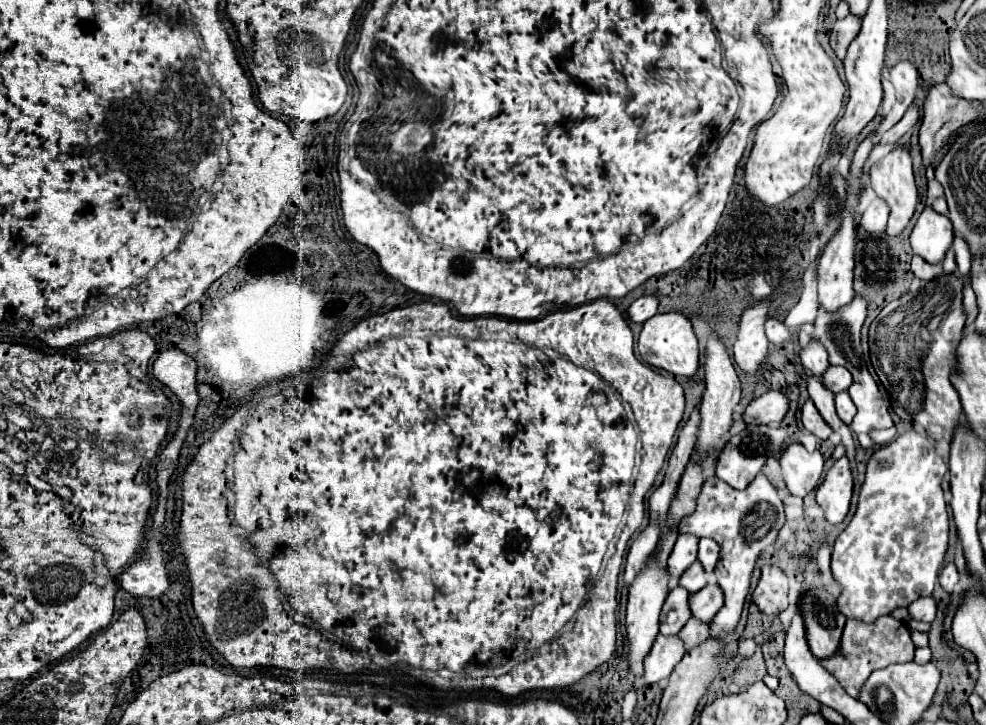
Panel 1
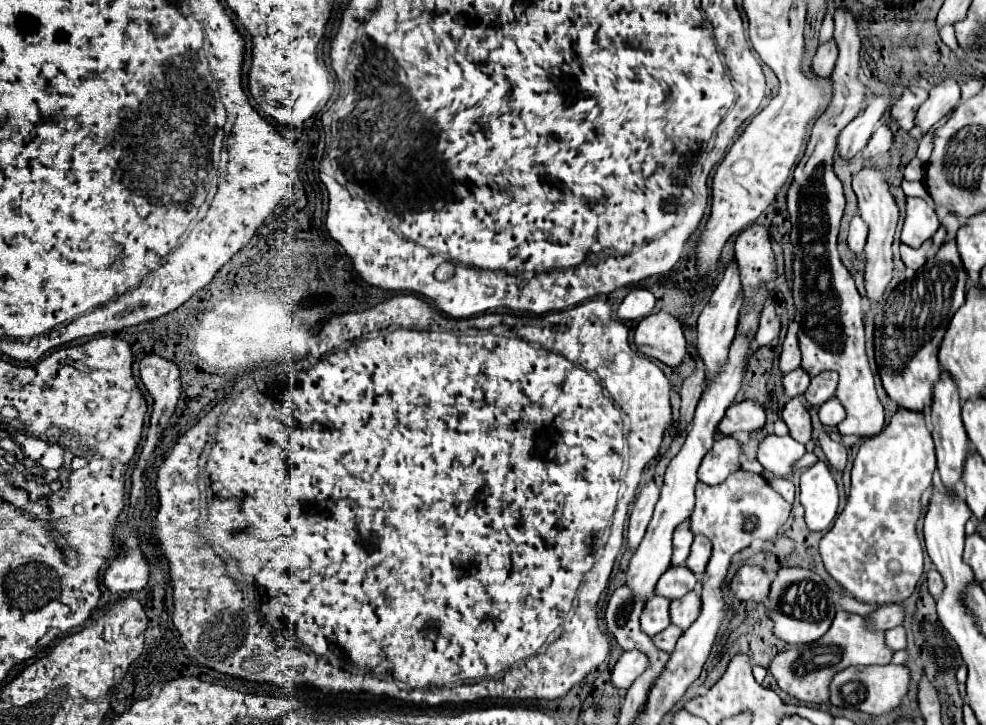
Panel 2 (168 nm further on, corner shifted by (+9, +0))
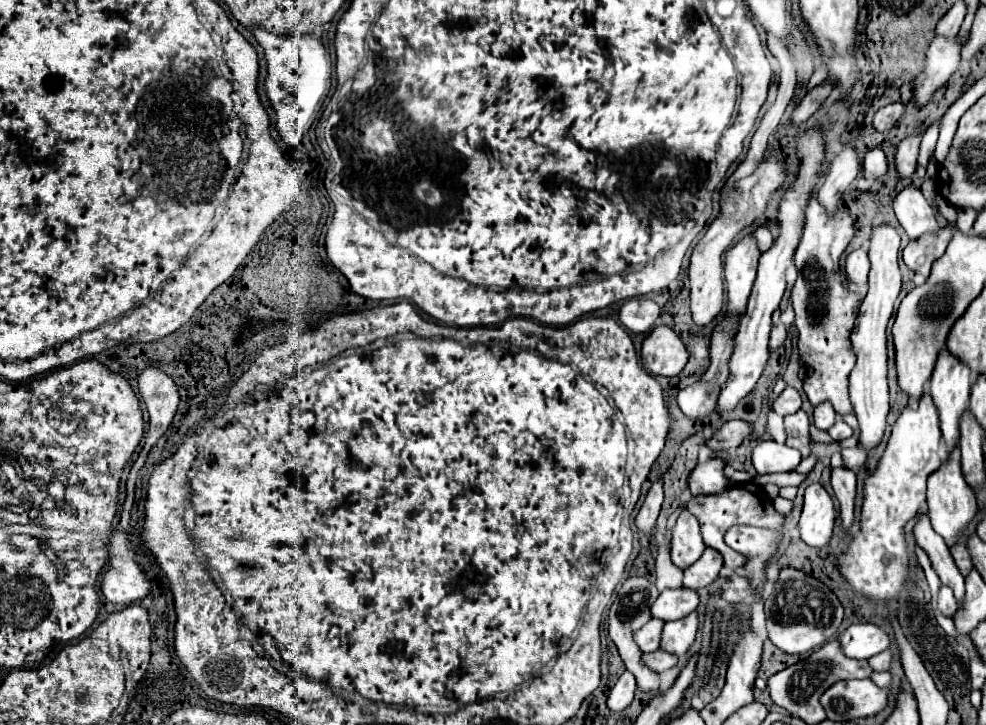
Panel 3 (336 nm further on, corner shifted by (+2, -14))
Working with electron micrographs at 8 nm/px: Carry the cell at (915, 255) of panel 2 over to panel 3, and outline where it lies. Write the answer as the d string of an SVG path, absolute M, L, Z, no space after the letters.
M948 227L934 231L934 235L922 235L922 239L914 239L904 247L902 259L912 271L928 277L932 263L944 255L950 239L952 231Z

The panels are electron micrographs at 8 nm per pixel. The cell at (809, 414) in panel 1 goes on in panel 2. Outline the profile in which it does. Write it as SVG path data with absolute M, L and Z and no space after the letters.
M793 397L785 407L783 407L783 421L787 423L791 437L799 443L809 443L811 441L811 417L807 413L807 407L799 401L799 397Z

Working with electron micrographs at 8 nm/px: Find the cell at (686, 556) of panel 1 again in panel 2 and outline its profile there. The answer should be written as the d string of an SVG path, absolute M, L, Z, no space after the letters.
M685 521L673 533L673 559L671 559L673 567L685 563L685 559L689 557L691 543L693 543L693 535L689 531L689 521Z

